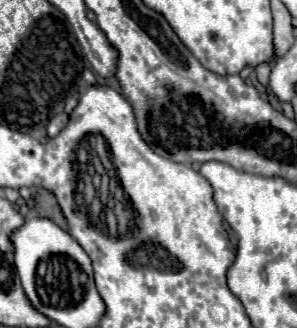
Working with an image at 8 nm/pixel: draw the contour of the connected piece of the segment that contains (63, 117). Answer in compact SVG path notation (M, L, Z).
M58 114L58 116L54 116L50 122L48 122L48 136L50 138L54 138L64 126L66 126L66 120L68 120L68 114Z

